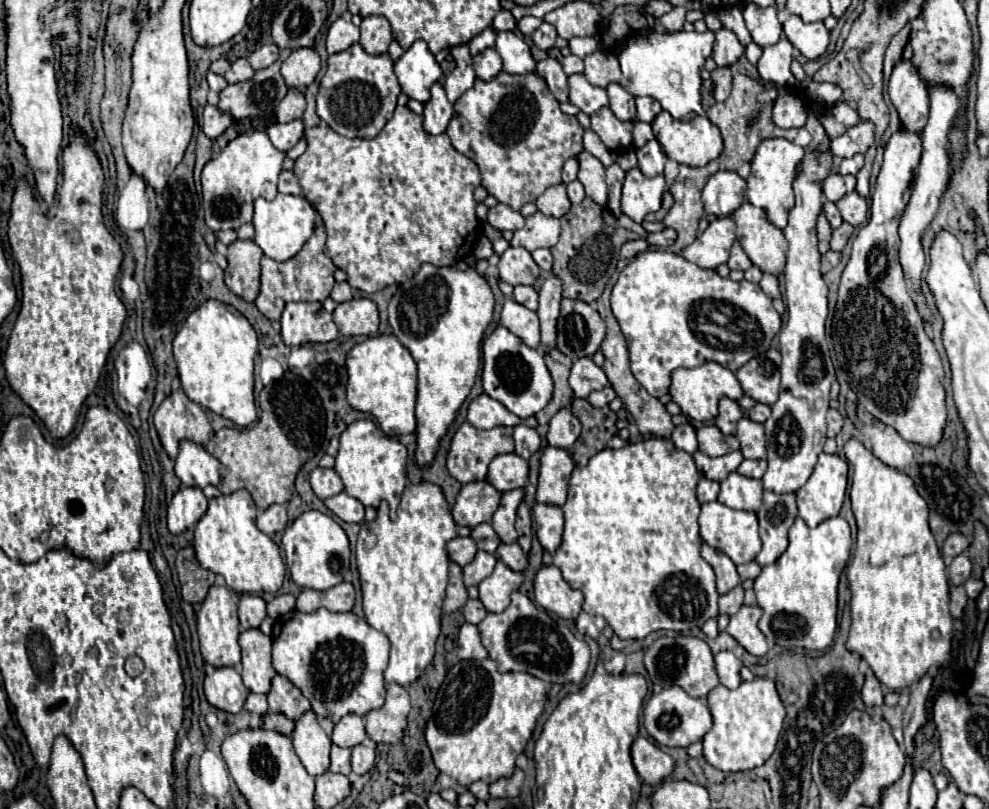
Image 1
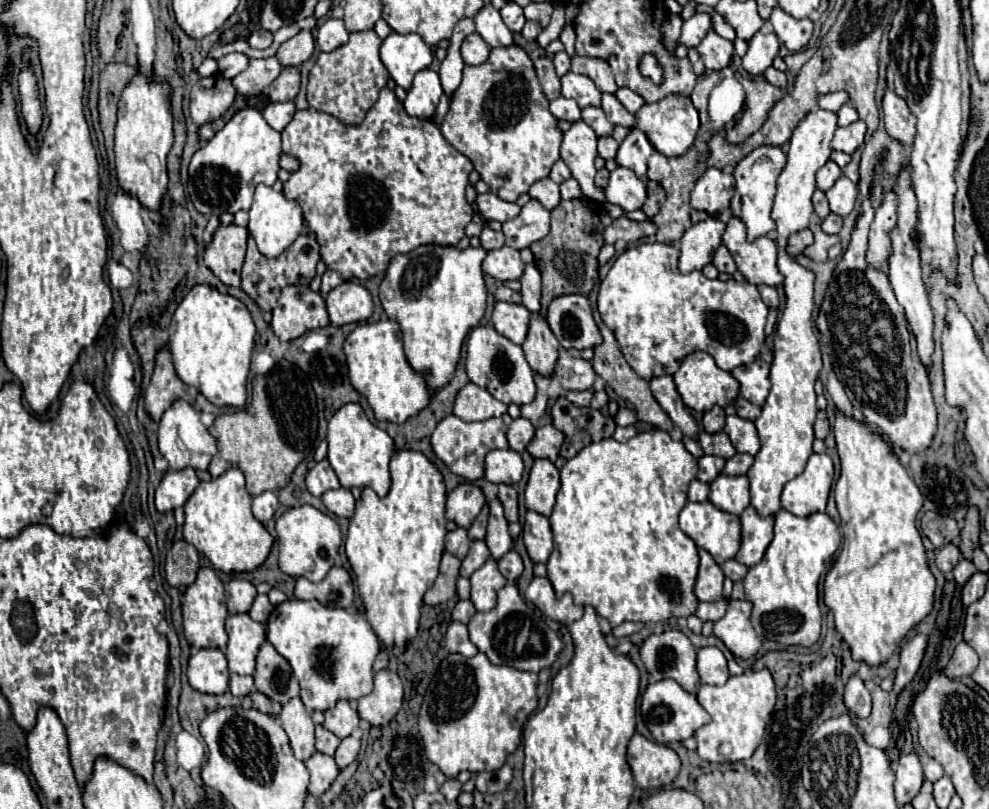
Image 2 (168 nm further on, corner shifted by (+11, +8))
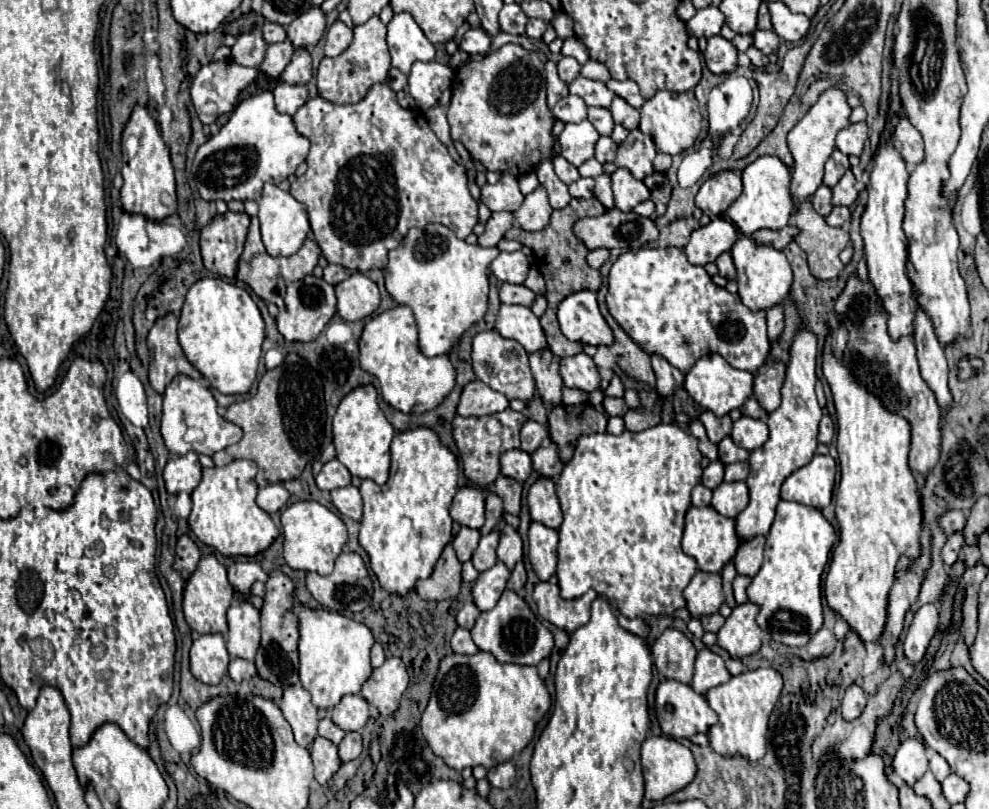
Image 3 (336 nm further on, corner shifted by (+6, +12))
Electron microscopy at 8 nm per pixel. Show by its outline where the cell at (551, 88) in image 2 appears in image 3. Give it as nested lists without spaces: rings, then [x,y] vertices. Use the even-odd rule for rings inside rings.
[[[547,61],[545,77],[547,77],[547,103],[549,103],[549,107],[553,107],[561,97],[565,97],[569,93],[567,83],[559,79],[557,63],[553,63],[553,61]]]

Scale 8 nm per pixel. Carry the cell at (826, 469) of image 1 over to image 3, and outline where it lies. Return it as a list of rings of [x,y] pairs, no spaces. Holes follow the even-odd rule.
[[[815,455],[809,465],[797,469],[785,479],[781,499],[823,509],[831,503],[835,473],[837,465],[831,455]]]

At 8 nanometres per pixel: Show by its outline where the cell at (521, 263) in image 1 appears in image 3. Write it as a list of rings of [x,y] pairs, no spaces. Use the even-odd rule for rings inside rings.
[[[501,251],[489,265],[489,269],[493,271],[493,275],[499,281],[507,281],[507,283],[523,283],[527,273],[529,273],[529,259],[523,251],[513,251],[513,253],[505,253]]]

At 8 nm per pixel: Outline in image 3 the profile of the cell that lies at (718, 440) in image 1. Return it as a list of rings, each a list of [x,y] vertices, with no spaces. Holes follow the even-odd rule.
[[[725,437],[717,447],[719,447],[719,459],[721,459],[725,465],[735,463],[735,461],[747,461],[747,459],[749,459],[749,451],[737,447],[731,437]]]

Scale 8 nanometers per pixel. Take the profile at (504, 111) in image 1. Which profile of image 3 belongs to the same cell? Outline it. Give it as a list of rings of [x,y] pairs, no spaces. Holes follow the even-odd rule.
[[[507,43],[497,51],[491,51],[481,61],[463,63],[453,81],[453,97],[449,105],[451,139],[461,141],[471,157],[485,165],[487,171],[501,171],[513,177],[523,177],[545,159],[553,159],[553,123],[557,121],[545,101],[545,73],[543,61],[535,51],[527,51],[521,45]]]

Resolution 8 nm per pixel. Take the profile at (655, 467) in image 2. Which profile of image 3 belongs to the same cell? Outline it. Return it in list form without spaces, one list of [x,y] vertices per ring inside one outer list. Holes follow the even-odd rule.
[[[659,423],[659,425],[645,429],[645,431],[639,431],[639,433],[633,433],[633,431],[625,431],[621,435],[593,433],[593,435],[581,437],[579,445],[575,447],[573,459],[565,465],[563,473],[557,479],[557,497],[559,497],[561,509],[563,509],[563,523],[559,527],[559,561],[557,561],[557,579],[559,579],[561,597],[563,599],[575,599],[575,597],[585,595],[589,589],[595,589],[599,595],[605,595],[609,601],[613,601],[617,605],[617,609],[629,619],[643,617],[643,615],[673,613],[675,609],[685,607],[687,601],[683,599],[683,589],[689,585],[691,577],[695,575],[697,561],[681,549],[681,539],[683,539],[685,513],[691,507],[691,491],[701,481],[701,475],[703,475],[701,459],[703,459],[703,455],[697,447],[697,439],[677,425]]]

